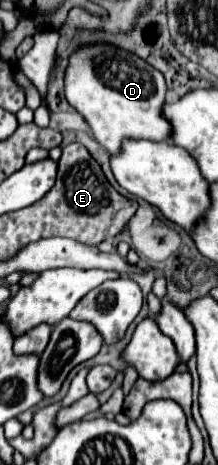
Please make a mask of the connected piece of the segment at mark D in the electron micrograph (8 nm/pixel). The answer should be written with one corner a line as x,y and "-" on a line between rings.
85,44
71,56
65,70
65,98
85,118
93,138
109,152
121,148
123,138
169,140
171,124
161,116
165,104
165,78
143,58
111,44

